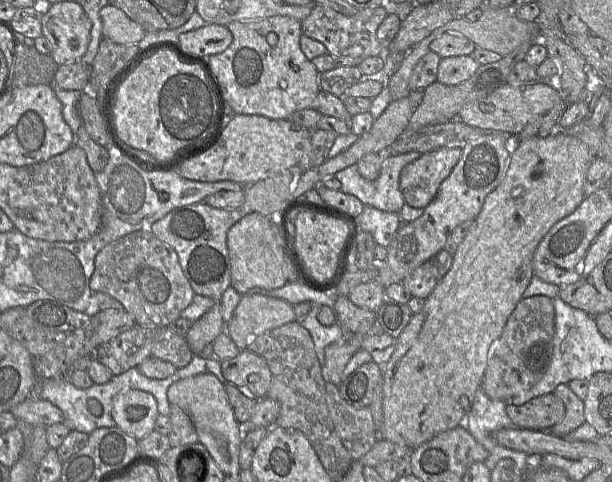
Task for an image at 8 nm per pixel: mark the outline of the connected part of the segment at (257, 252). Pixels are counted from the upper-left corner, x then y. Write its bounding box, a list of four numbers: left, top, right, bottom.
[227,212,287,295]

